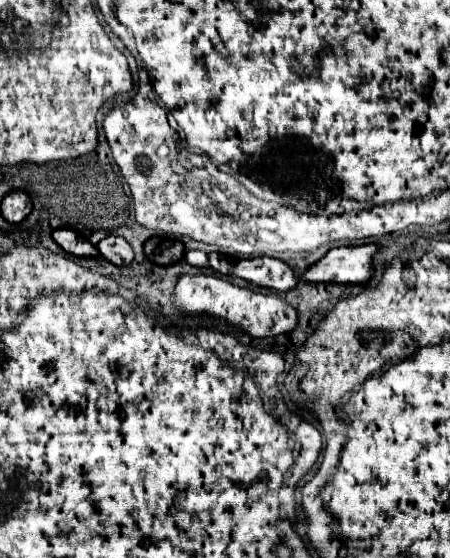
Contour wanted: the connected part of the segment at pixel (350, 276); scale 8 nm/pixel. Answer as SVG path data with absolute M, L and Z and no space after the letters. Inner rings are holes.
M376 244L332 248L320 262L310 266L302 278L308 282L366 284L374 276L372 258L378 248Z

